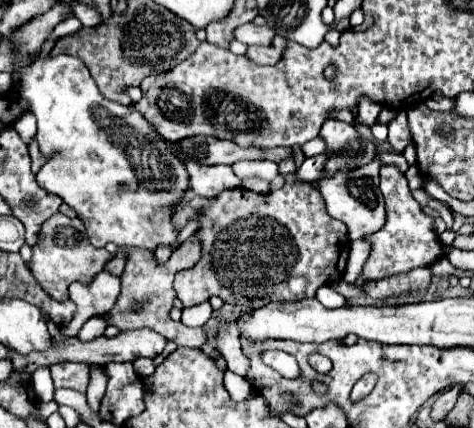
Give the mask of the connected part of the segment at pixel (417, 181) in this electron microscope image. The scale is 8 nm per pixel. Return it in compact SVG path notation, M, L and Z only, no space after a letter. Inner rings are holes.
M411 166L405 176L407 176L407 180L409 180L409 188L411 188L411 190L417 190L417 188L423 186L423 176L421 176L421 172L419 172L417 166Z

